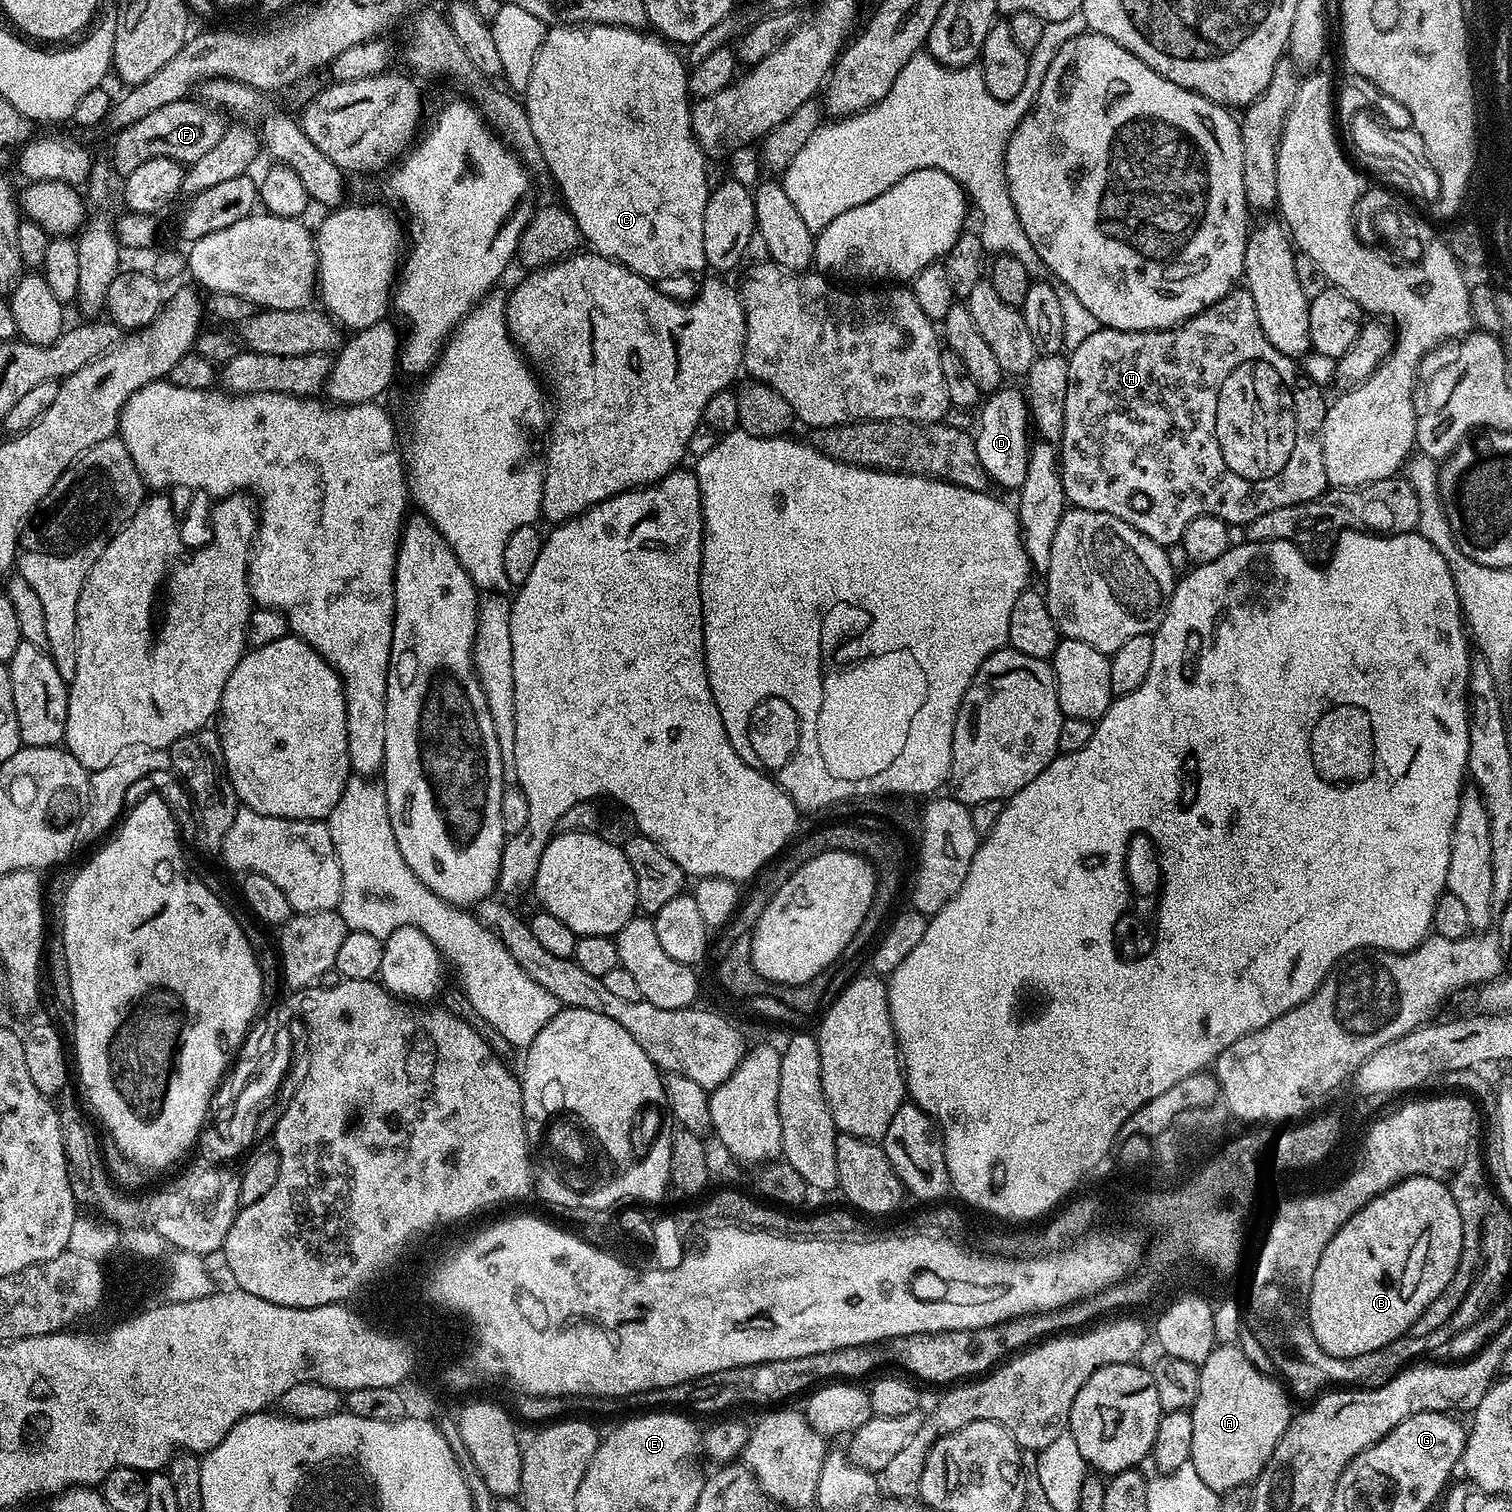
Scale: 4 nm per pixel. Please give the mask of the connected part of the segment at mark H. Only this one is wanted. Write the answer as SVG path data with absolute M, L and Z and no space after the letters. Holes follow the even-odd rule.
M1237 286L1226 294L1214 306L1191 316L1174 328L1162 330L1114 330L1100 327L1082 346L1071 349L1068 356L1070 382L1066 386L1066 422L1062 438L1058 442L1058 467L1064 495L1067 503L1074 508L1085 508L1091 512L1109 512L1122 518L1134 530L1146 534L1161 546L1179 544L1184 539L1186 526L1194 522L1196 516L1217 516L1225 524L1243 524L1247 526L1254 518L1270 514L1270 510L1282 510L1282 506L1305 504L1317 500L1328 491L1330 485L1326 478L1326 466L1322 458L1322 430L1326 400L1320 397L1321 389L1308 379L1291 356L1282 354L1270 346L1266 334L1262 334L1258 314L1254 310L1254 298L1247 287ZM1107 436L1116 436L1112 440L1112 452L1107 448ZM1146 494L1149 506L1143 511L1134 510L1131 496Z

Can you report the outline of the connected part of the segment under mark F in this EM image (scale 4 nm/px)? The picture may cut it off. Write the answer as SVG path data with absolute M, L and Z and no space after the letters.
M185 98L178 102L170 102L170 106L162 106L162 110L146 114L142 122L134 122L134 126L126 126L115 133L111 167L115 175L117 172L117 177L123 178L138 170L142 162L159 156L190 166L198 162L198 158L204 157L224 137L225 127L225 117L217 109L199 99Z

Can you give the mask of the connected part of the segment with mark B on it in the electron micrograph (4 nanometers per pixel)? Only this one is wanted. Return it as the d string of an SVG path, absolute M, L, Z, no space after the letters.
M1430 1176L1404 1177L1370 1202L1366 1202L1366 1206L1362 1206L1362 1210L1358 1210L1352 1215L1340 1227L1338 1234L1334 1234L1334 1238L1330 1238L1330 1242L1326 1242L1326 1250L1322 1250L1322 1258L1318 1258L1318 1270L1314 1270L1314 1282L1310 1286L1310 1294L1306 1299L1308 1326L1312 1329L1316 1345L1322 1350L1326 1350L1326 1354L1349 1360L1355 1356L1370 1354L1374 1350L1387 1348L1388 1344L1394 1342L1398 1337L1409 1335L1414 1322L1418 1322L1420 1315L1435 1305L1436 1299L1442 1294L1442 1290L1446 1290L1446 1286L1450 1286L1450 1278L1454 1278L1461 1258L1462 1214L1458 1214L1458 1206L1452 1197L1451 1187L1443 1179Z

